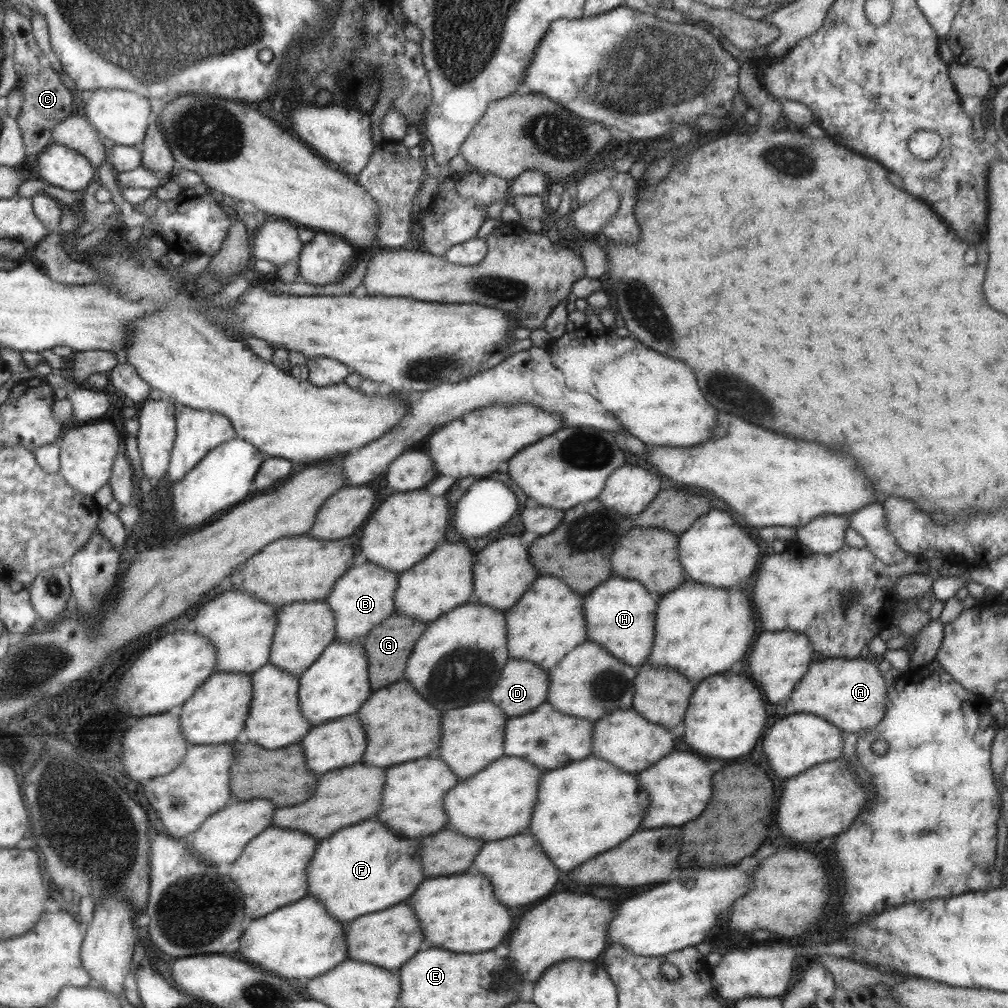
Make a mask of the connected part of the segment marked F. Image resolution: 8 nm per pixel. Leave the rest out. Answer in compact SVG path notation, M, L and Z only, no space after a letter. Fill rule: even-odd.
M364 820L360 824L352 824L348 828L342 828L316 846L314 858L310 860L308 870L306 870L310 895L318 898L326 906L332 918L336 918L338 922L346 925L359 916L386 910L391 906L404 903L404 898L408 900L416 892L420 882L424 880L424 872L418 862L418 856L420 856L418 844L420 844L418 838L402 838L402 836L390 832L388 828L384 828L382 822ZM392 852L400 852L400 858L396 862L388 860L388 856Z

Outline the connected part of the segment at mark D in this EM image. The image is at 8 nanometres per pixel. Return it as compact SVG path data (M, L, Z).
M508 659L502 667L490 700L508 717L522 716L545 703L550 689L550 674L530 660Z

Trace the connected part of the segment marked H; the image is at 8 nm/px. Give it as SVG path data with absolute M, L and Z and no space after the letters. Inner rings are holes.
M614 574L584 595L584 614L588 640L602 644L612 656L623 660L633 667L646 664L648 655L652 654L655 618L658 611L659 593L648 592L638 580L630 580Z

